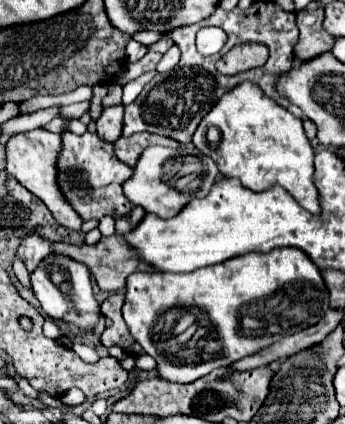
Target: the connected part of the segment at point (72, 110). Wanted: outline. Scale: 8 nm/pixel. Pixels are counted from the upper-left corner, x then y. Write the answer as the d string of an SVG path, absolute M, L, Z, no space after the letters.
M83 101L75 104L70 104L63 106L61 109L61 117L79 119L85 111L88 111L90 108L91 101Z

